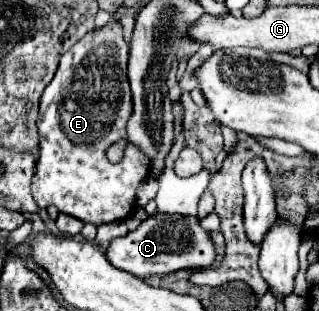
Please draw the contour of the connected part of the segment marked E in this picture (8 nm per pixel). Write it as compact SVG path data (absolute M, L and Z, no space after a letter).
M118 20L86 34L60 58L56 76L46 86L40 98L40 158L36 164L36 174L32 178L32 196L40 208L56 206L62 214L100 226L126 220L136 206L136 190L146 180L148 160L144 160L144 156L140 156L140 152L136 152L136 148L132 148L132 144L128 142L122 162L114 164L106 158L106 150L112 144L126 140L126 120L128 112L132 112L132 94L126 80L126 62L128 46L124 42L122 24Z

